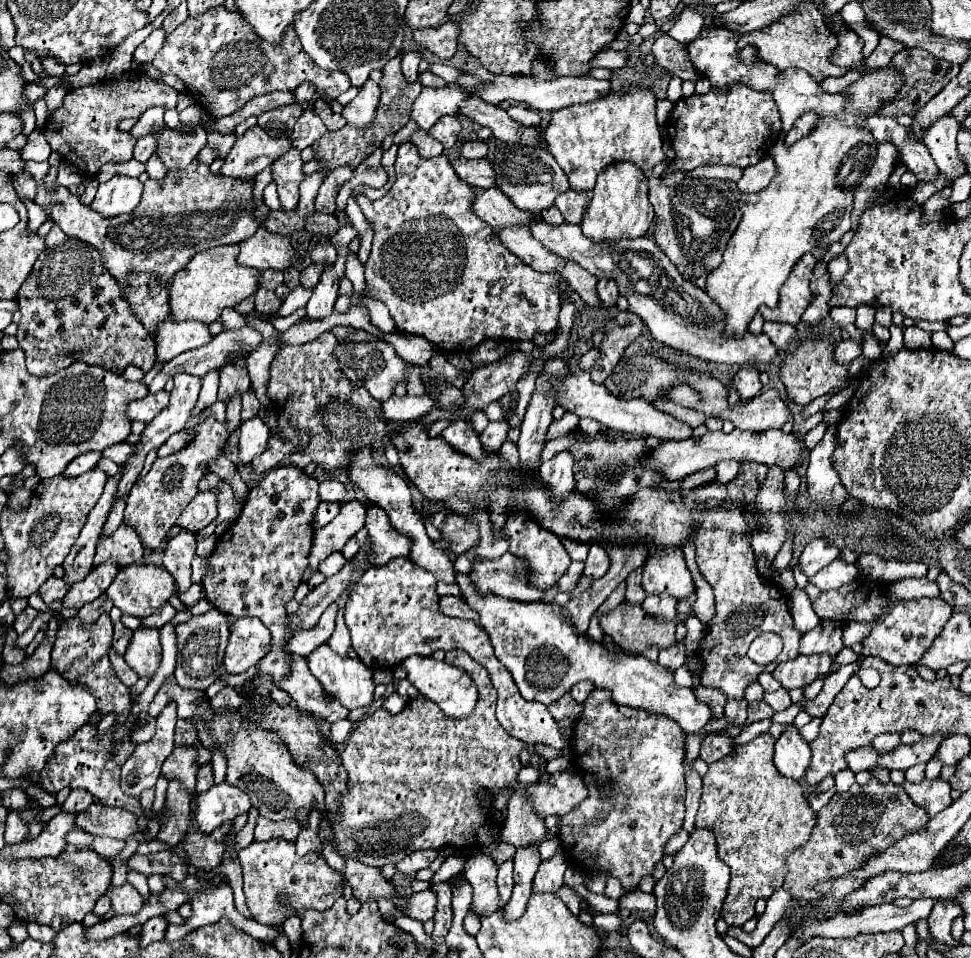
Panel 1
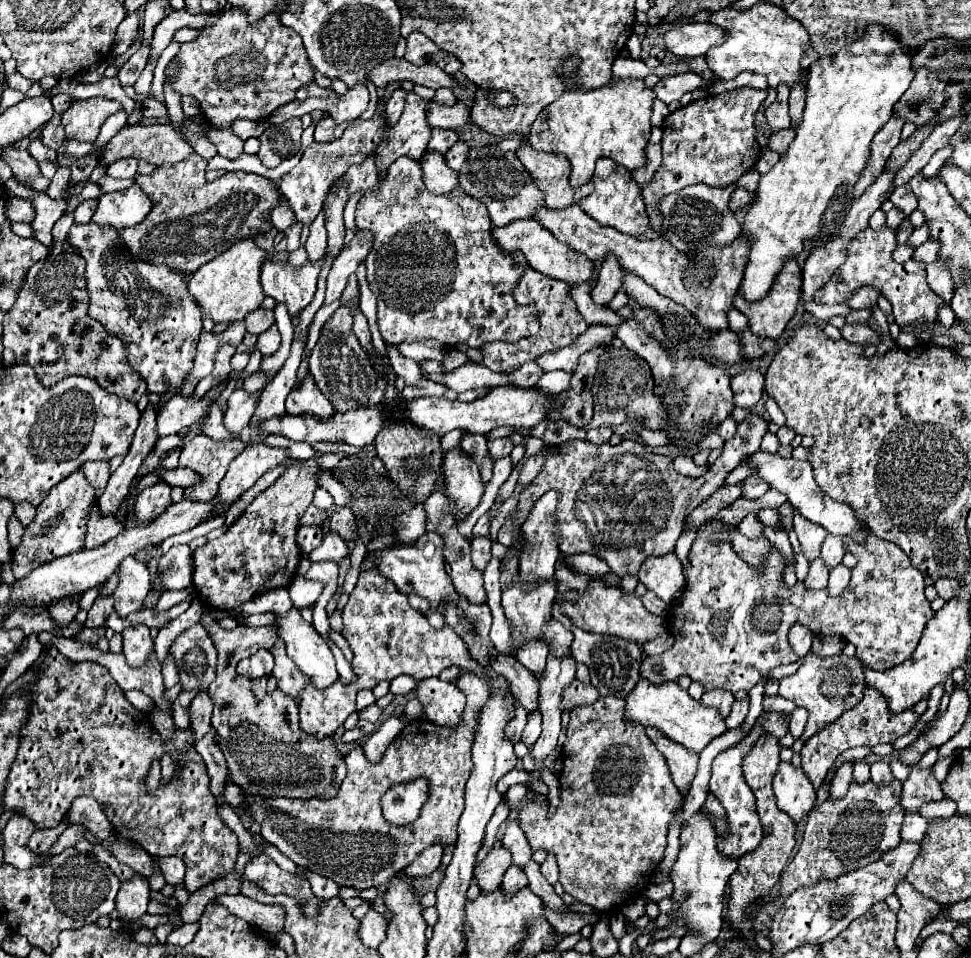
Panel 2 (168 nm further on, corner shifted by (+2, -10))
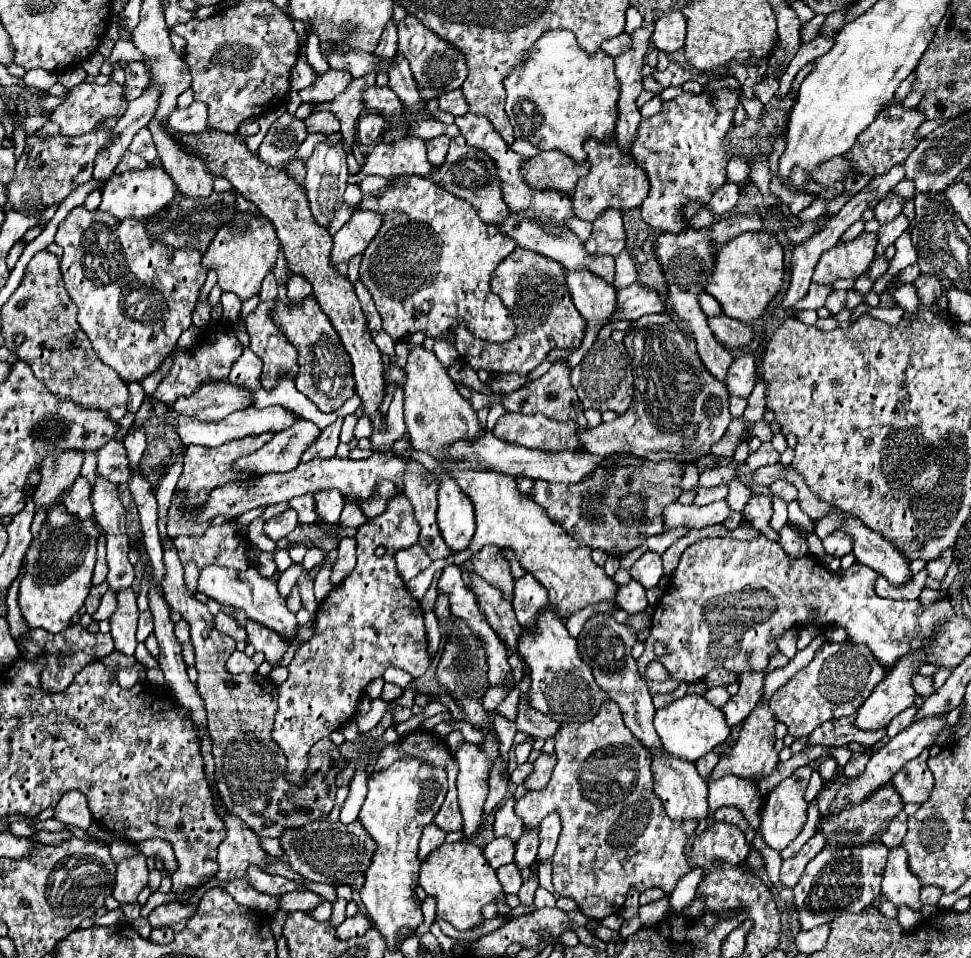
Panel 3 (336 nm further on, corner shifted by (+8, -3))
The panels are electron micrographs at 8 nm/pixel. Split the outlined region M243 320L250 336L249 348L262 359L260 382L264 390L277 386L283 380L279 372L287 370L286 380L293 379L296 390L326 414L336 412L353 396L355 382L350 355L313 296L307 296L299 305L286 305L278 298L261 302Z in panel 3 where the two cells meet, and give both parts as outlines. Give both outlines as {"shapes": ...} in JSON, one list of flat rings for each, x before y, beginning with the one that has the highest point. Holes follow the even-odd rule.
{"shapes":[[[307,296,299,305,286,305,278,298,271,312,273,323,281,328,286,338,297,350,299,370,293,378,298,392,312,401,326,414,336,412,355,393,355,382,350,355,328,317,313,296]],[[273,301,261,302,255,310,252,310,246,318,243,318,246,332,248,333,248,336,250,336,249,348,254,354,256,354,256,356,262,359,263,367,260,379,261,385,264,390,269,391,277,386,278,382,283,380,282,377,280,377,280,371,289,371,286,377,286,380,289,380,296,377,299,370,296,348,288,342,286,335,281,331,281,328,273,323,271,312,273,312,274,306,275,304]]]}

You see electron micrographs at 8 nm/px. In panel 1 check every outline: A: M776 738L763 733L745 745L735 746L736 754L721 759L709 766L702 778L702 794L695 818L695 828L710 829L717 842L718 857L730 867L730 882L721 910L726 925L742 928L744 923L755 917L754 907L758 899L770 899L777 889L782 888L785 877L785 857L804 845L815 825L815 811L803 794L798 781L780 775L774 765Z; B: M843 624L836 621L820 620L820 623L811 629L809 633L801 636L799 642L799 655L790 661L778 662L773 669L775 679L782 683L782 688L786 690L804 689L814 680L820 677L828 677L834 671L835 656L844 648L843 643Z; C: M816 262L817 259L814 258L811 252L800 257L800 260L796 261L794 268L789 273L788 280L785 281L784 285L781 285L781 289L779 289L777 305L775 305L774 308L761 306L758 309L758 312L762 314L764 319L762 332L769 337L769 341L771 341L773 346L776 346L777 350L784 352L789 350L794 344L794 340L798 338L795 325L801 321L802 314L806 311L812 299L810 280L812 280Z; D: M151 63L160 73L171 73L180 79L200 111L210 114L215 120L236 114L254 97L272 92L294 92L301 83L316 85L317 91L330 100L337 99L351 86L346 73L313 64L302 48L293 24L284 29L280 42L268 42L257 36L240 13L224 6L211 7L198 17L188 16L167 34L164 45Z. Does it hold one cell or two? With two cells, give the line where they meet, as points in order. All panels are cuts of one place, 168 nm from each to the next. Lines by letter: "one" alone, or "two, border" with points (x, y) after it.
A: one
B: two, border (799, 654), (826, 653), (834, 656)
C: two, border (764, 322), (786, 322), (794, 326)
D: one

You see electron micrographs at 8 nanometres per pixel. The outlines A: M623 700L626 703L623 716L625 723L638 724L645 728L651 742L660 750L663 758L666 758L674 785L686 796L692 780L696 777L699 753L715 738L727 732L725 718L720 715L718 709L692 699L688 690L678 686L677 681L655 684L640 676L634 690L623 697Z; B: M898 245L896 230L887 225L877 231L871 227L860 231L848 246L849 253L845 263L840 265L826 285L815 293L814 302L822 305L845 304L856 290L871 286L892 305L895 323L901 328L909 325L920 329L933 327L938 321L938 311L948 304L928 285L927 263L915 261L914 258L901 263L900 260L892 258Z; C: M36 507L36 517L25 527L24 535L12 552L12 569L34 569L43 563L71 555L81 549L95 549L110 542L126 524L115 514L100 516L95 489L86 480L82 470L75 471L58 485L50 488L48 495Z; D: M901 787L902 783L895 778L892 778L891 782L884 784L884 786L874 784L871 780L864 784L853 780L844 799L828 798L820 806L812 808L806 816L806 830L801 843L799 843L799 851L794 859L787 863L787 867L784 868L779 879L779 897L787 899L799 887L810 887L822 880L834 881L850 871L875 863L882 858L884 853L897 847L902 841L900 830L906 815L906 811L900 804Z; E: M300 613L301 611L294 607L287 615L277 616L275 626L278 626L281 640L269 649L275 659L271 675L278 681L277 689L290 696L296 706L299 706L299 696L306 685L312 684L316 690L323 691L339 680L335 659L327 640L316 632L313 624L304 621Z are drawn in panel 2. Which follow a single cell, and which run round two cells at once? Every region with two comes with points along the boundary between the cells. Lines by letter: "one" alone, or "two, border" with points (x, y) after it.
A: two, border (645, 728), (647, 726), (654, 726), (667, 737), (698, 754)
B: one
C: two, border (96, 504), (90, 508), (86, 518), (86, 532), (82, 542), (84, 546)
D: one
E: two, border (281, 639), (287, 655), (309, 679), (309, 683)

